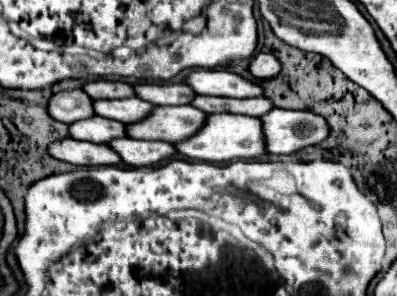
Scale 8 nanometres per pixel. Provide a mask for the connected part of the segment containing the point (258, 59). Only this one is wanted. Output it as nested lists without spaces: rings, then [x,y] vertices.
[[[261,52],[251,60],[249,72],[259,80],[269,80],[269,78],[275,78],[281,72],[281,62],[277,60],[277,56]]]

